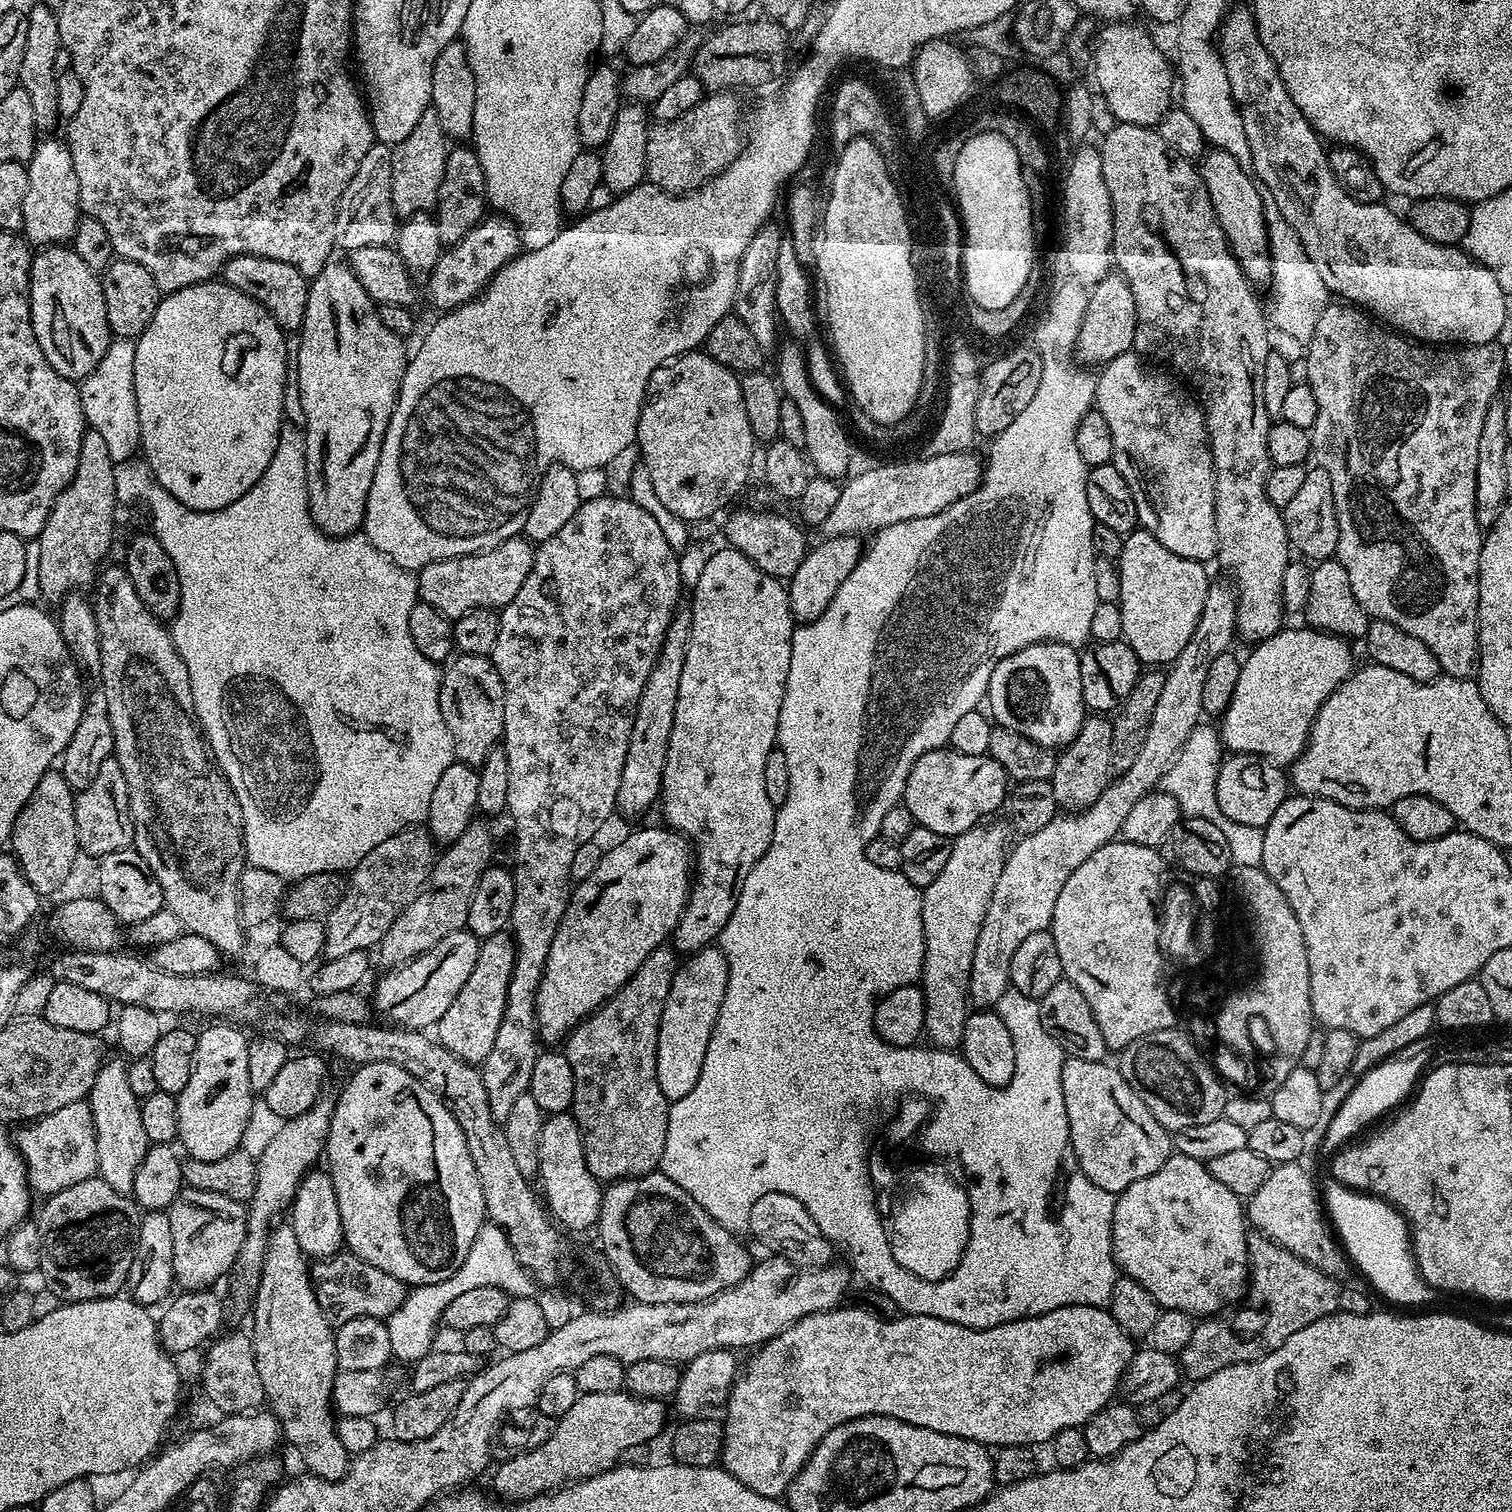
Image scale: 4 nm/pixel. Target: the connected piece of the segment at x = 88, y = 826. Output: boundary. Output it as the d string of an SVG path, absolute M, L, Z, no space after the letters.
M115 758L102 762L102 770L94 774L94 782L86 790L75 793L74 822L78 830L81 853L86 857L99 858L114 854L114 850L133 847L134 822L130 814L130 798L122 766Z

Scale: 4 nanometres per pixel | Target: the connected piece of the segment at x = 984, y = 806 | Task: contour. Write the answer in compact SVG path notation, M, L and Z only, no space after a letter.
M945 746L922 754L922 758L914 762L906 778L902 802L919 827L953 838L987 821L991 812L999 808L1001 811L1009 791L1009 776L992 756L971 756Z

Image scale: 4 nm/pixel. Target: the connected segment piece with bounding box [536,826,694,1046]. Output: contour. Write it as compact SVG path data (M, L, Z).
M667 826L659 827L640 828L637 832L630 833L625 840L618 841L609 852L607 849L601 855L598 866L594 866L594 871L591 872L590 878L579 881L571 889L564 917L554 934L554 942L550 942L550 954L546 954L546 966L536 991L536 1031L539 1039L543 1043L544 1040L548 1043L545 1045L559 1045L580 1021L585 1020L586 1017L599 1010L636 973L638 966L642 966L642 962L646 962L648 955L656 948L661 947L671 937L672 933L675 932L678 922L684 913L684 907L688 904L688 890L692 887L694 879L694 848L687 836L674 832Z

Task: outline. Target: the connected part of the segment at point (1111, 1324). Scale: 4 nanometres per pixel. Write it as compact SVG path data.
M1094 1304L1062 1306L1058 1310L1050 1310L1046 1314L1027 1316L1021 1320L1011 1320L1002 1326L990 1326L989 1328L958 1326L958 1322L946 1322L942 1318L907 1314L901 1314L895 1320L883 1320L859 1306L844 1307L837 1306L830 1309L829 1312L804 1316L798 1322L794 1322L794 1326L782 1330L782 1334L759 1345L749 1355L753 1356L749 1358L745 1368L743 1365L742 1371L736 1377L736 1383L732 1385L732 1392L728 1395L726 1405L728 1417L723 1417L722 1420L724 1448L720 1451L720 1459L723 1468L730 1474L734 1474L734 1478L738 1478L738 1482L742 1482L742 1486L750 1486L750 1490L754 1490L754 1494L773 1498L783 1497L794 1477L800 1473L802 1466L815 1450L816 1444L822 1442L822 1438L826 1434L830 1434L830 1430L834 1430L834 1426L857 1420L863 1416L898 1418L910 1426L922 1426L926 1430L934 1430L938 1434L966 1438L985 1446L996 1444L997 1449L1022 1446L1023 1444L1048 1444L1062 1430L1083 1428L1086 1421L1094 1418L1094 1414L1098 1414L1098 1410L1113 1403L1120 1386L1120 1379L1127 1372L1133 1356L1138 1351L1137 1345L1132 1345L1135 1344L1133 1337L1129 1336L1127 1330L1114 1320L1109 1309Z

